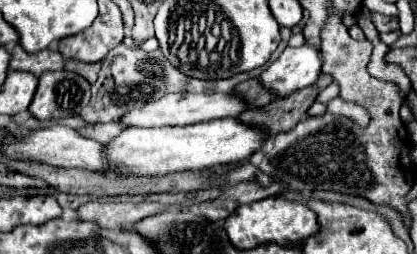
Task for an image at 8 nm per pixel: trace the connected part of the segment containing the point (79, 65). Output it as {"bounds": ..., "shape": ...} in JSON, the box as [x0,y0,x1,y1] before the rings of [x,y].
{"bounds":[65,60,101,84],"shape":[[[67,60],[65,62],[65,70],[71,70],[83,78],[87,78],[89,84],[93,84],[97,80],[97,74],[99,74],[99,68],[101,64],[95,62],[95,64],[85,64],[85,62],[79,62],[79,60]]]}

